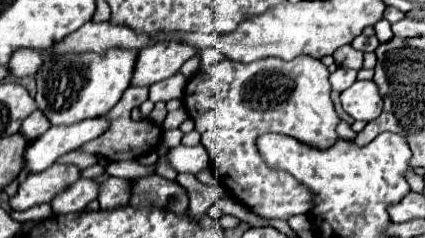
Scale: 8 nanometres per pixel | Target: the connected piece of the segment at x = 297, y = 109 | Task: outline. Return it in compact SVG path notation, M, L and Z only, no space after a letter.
M302 54L290 62L280 58L262 58L250 64L240 64L236 60L224 58L210 68L200 68L184 88L184 106L192 116L196 130L202 134L202 144L210 154L212 168L220 178L220 184L228 188L234 198L246 204L254 214L264 218L282 218L286 220L292 214L306 214L310 210L308 190L290 174L282 170L272 170L266 166L262 156L256 150L256 138L264 132L280 132L294 136L310 146L326 148L338 138L336 124L338 114L330 100L328 68L314 56Z

